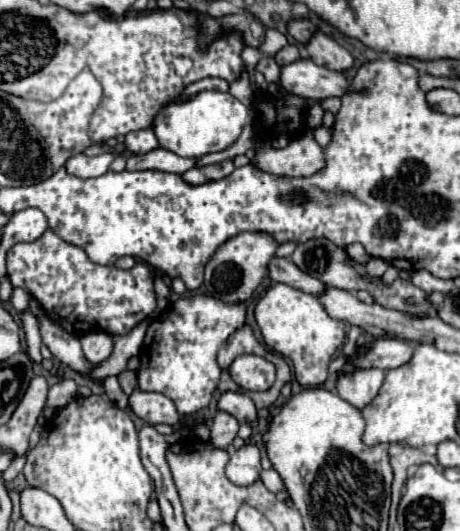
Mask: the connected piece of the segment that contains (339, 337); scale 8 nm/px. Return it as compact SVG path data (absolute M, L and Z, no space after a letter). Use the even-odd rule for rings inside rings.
M273 284L257 302L255 318L265 344L277 354L291 360L295 378L301 386L311 388L321 386L325 382L329 362L343 348L345 324L341 320L331 318L317 298L285 284Z

